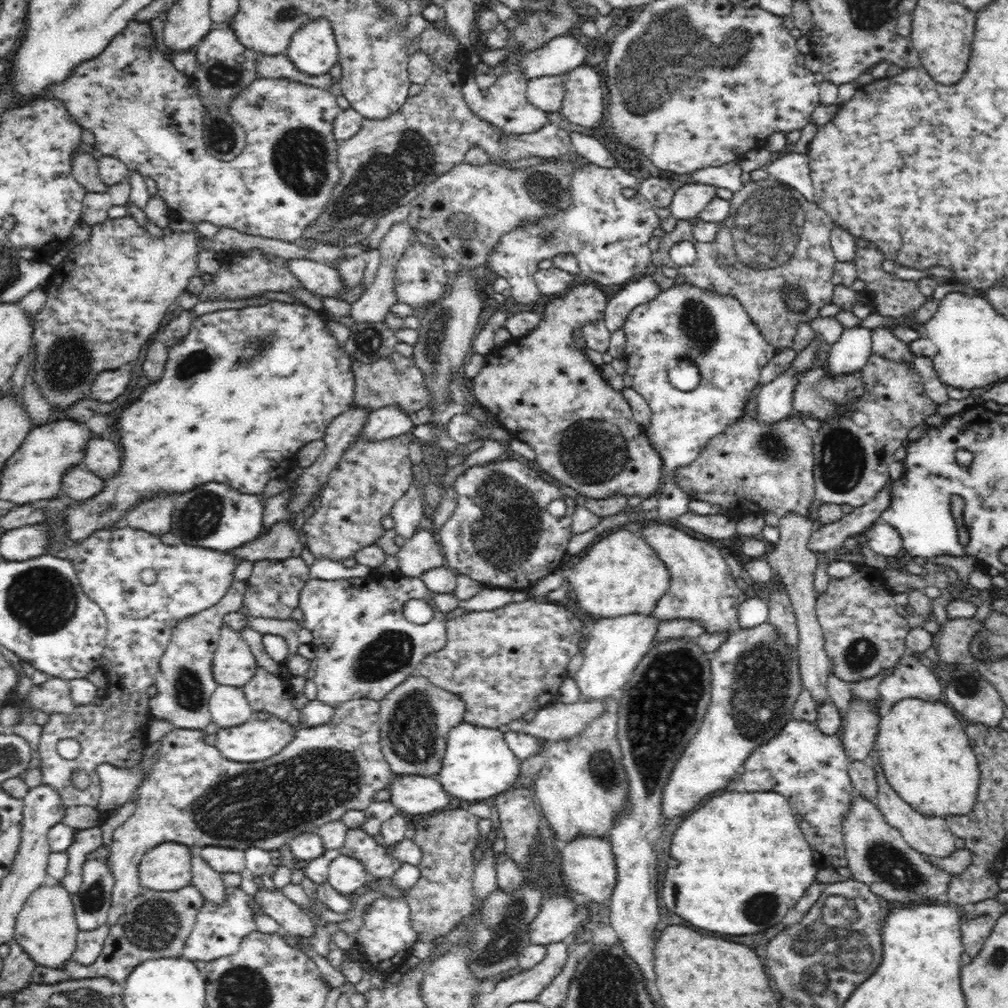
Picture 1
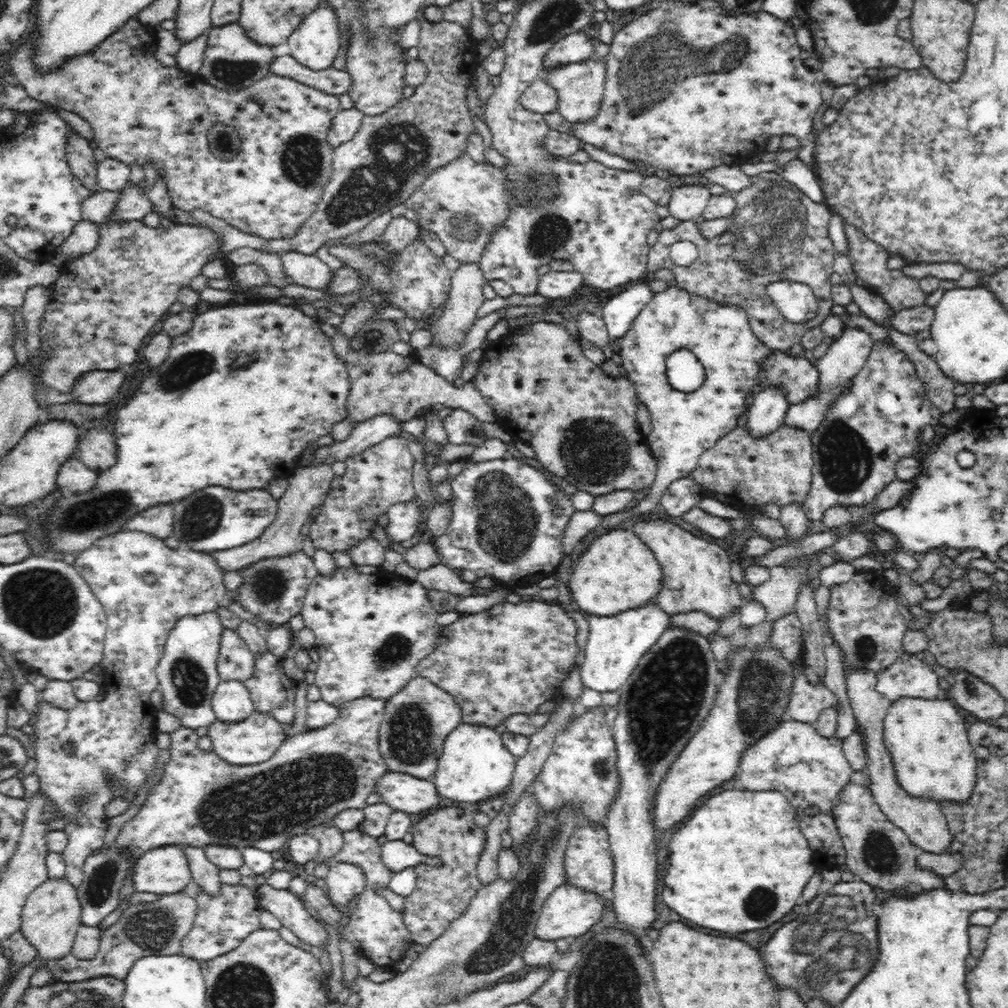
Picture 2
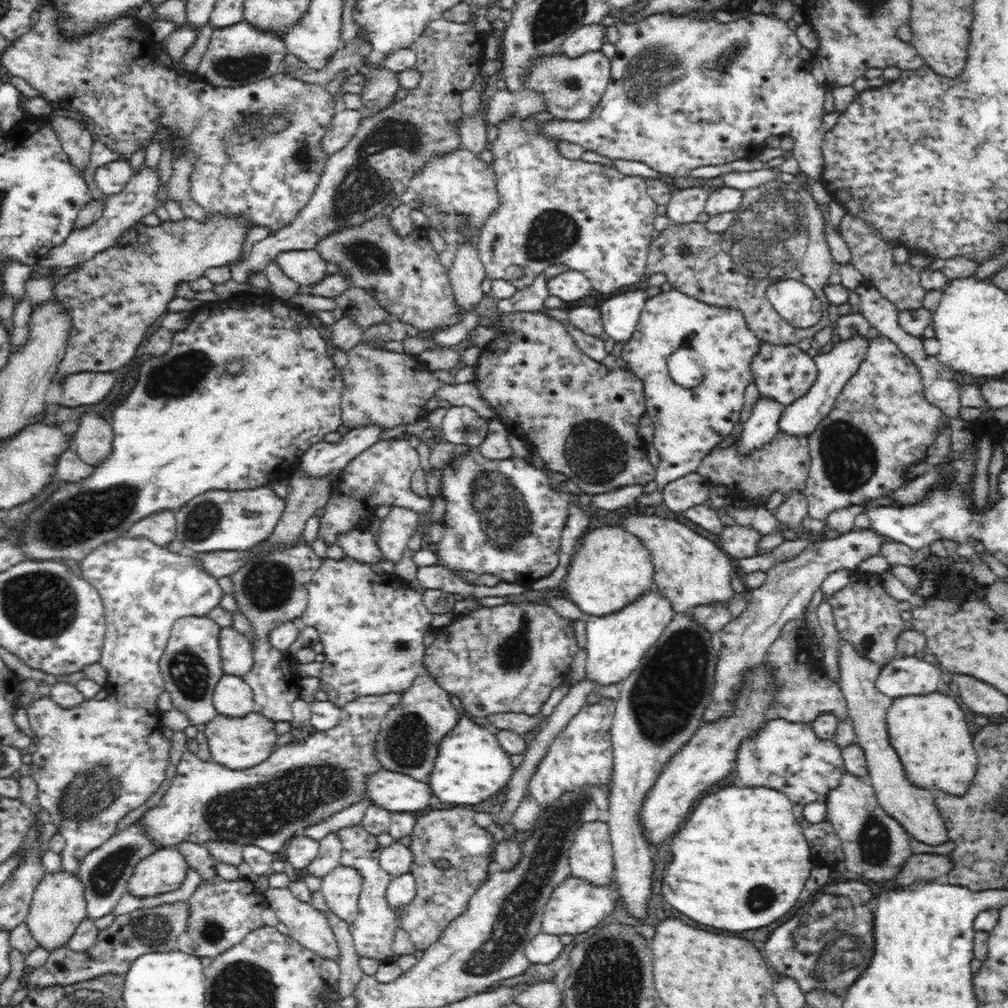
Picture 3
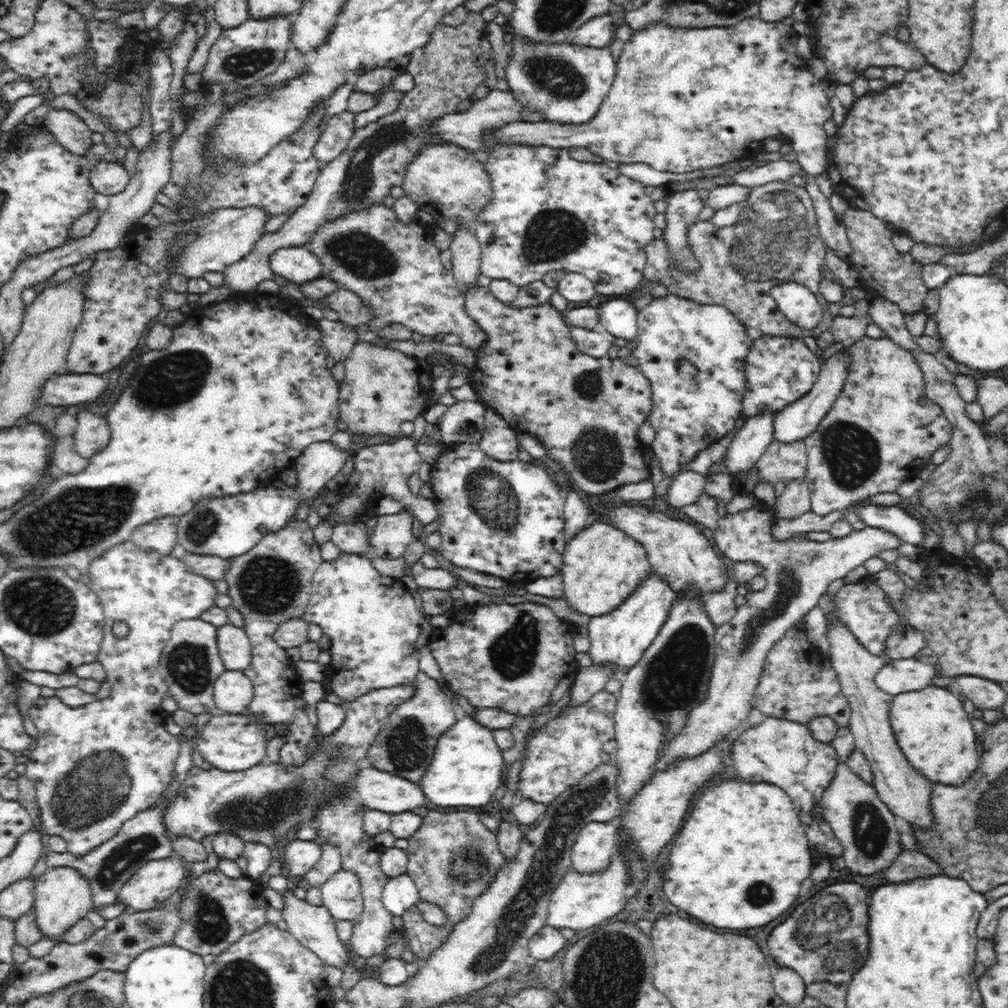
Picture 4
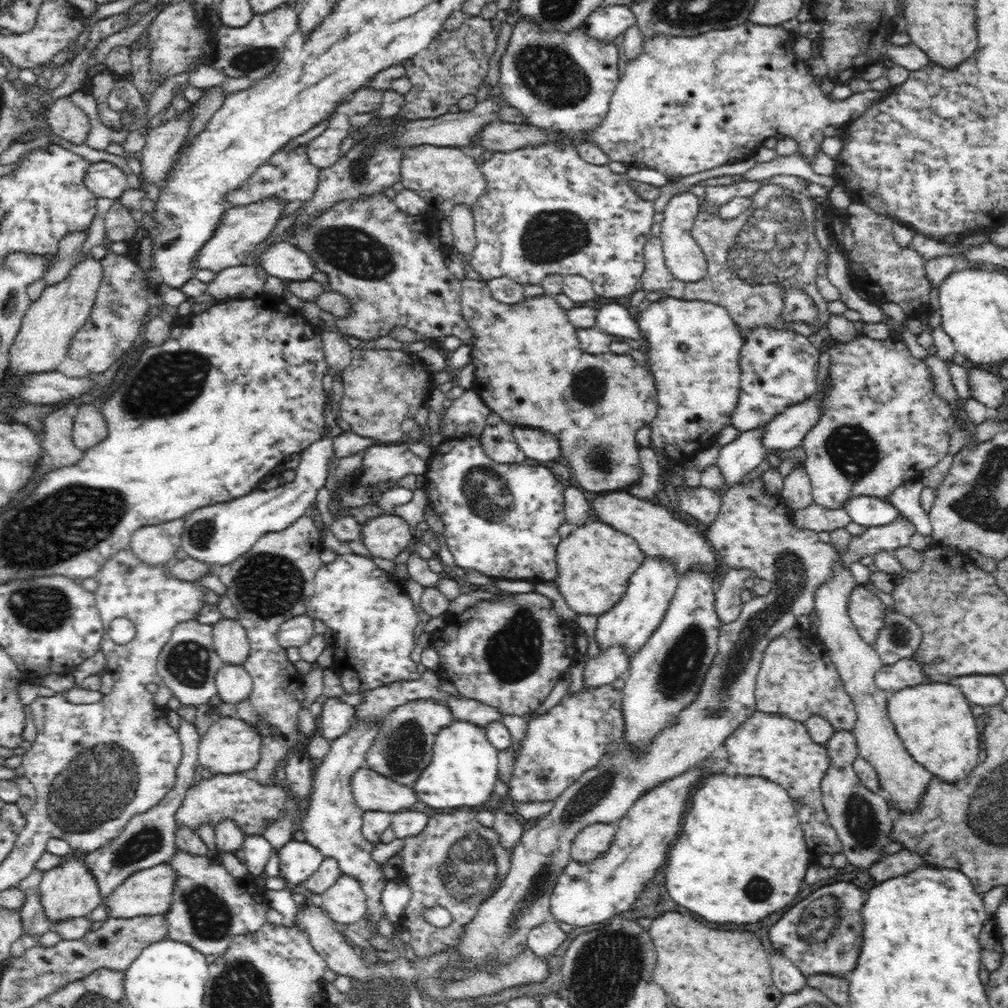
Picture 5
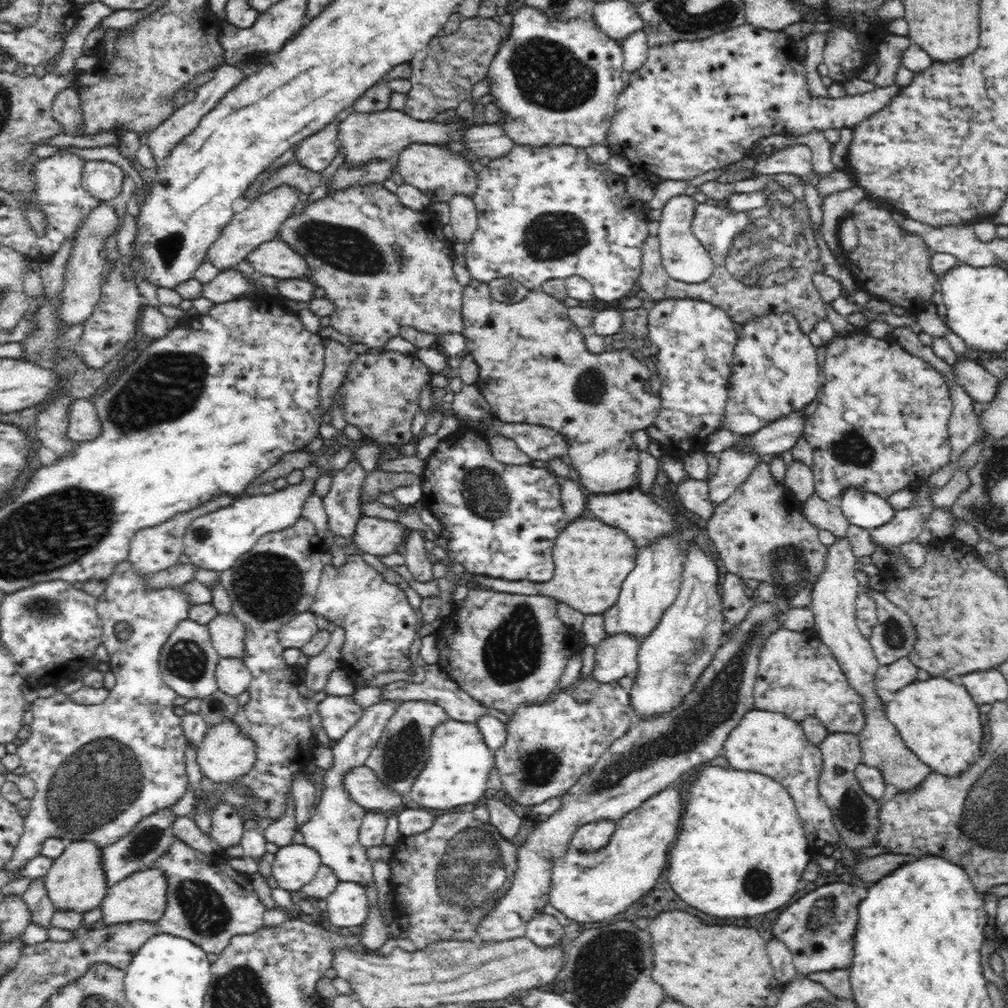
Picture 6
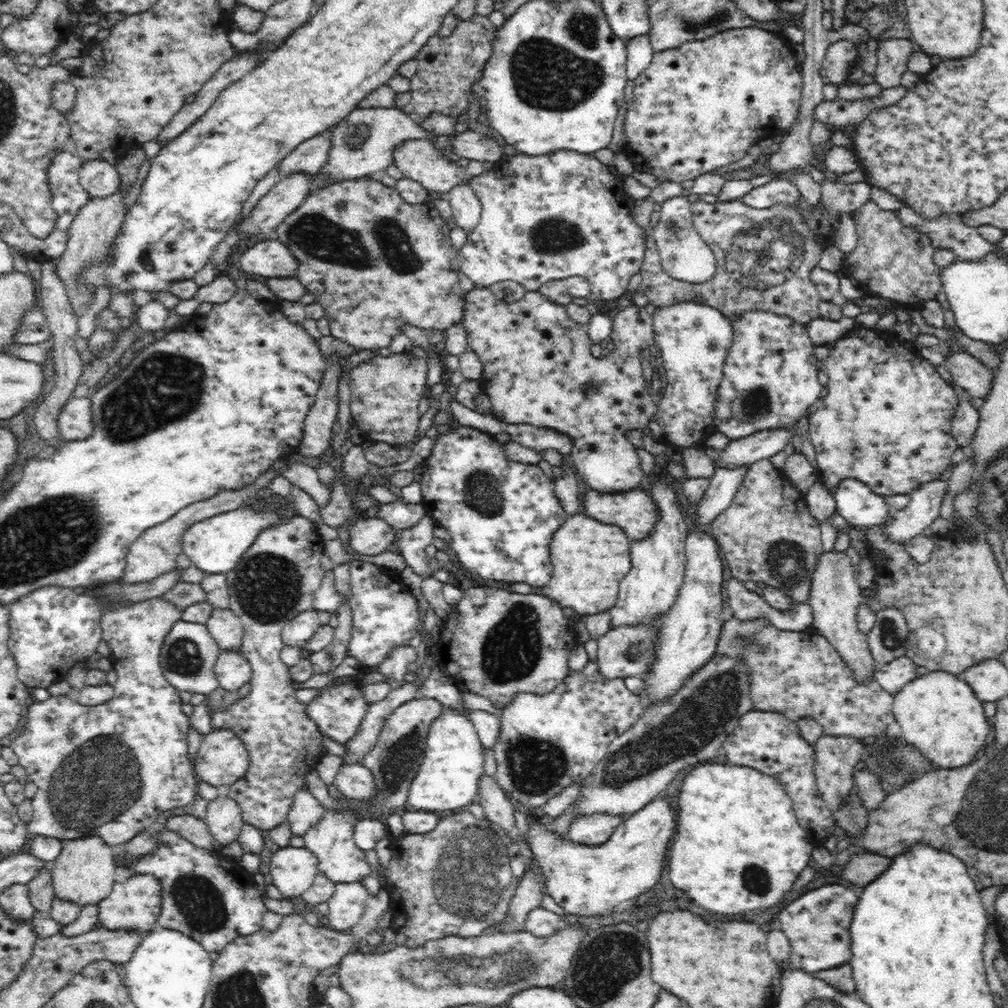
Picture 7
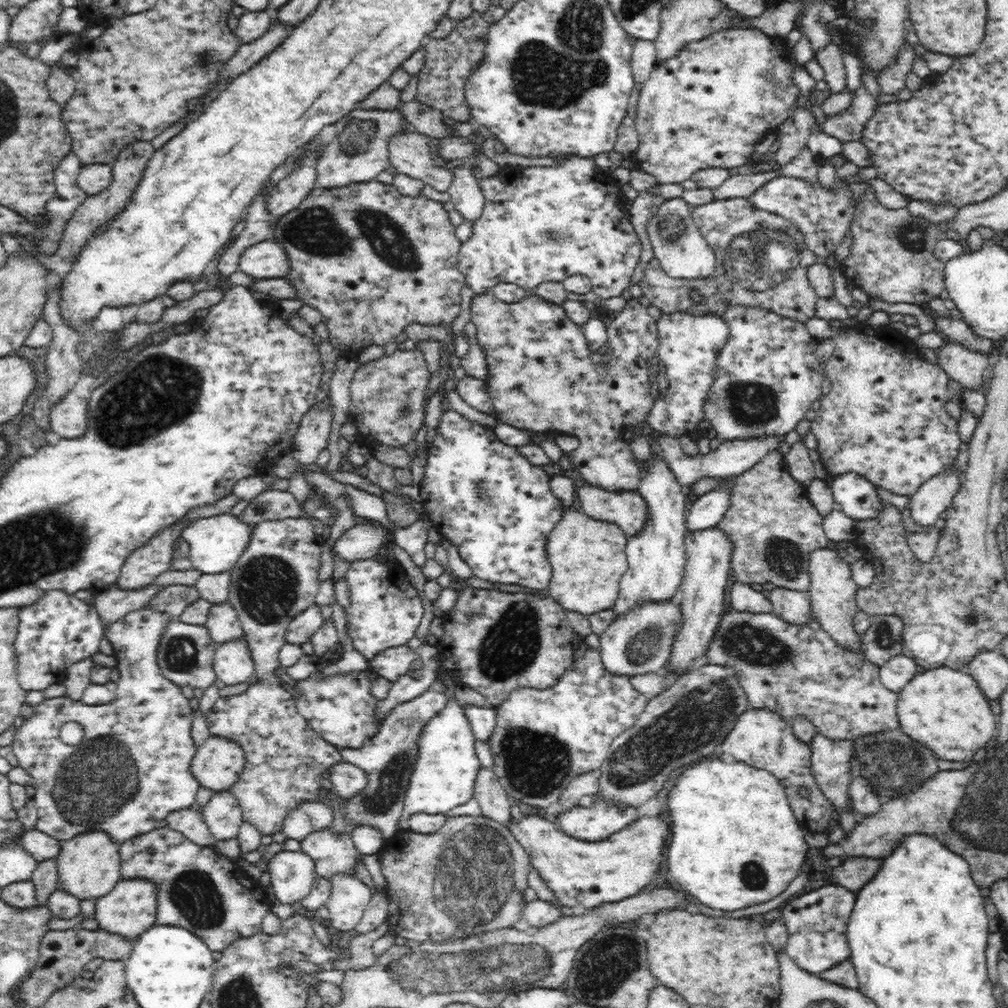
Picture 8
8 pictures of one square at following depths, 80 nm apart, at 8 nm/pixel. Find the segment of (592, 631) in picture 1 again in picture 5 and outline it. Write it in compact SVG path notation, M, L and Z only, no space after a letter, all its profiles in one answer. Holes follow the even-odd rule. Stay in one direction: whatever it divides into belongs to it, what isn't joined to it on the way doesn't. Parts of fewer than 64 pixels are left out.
M644 559L644 564L634 572L628 588L621 596L620 602L609 612L602 614L596 623L594 639L598 643L598 650L606 650L612 645L622 647L624 653L628 654L628 660L635 657L637 650L648 642L651 634L664 620L666 612L675 596L679 584L676 567L672 562L664 559Z

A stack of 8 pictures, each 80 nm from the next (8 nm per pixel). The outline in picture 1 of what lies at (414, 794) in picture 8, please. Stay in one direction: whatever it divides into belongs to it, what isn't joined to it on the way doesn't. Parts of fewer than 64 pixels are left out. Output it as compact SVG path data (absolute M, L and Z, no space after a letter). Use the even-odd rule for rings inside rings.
M462 721L448 733L442 772L437 780L447 794L462 800L486 801L494 794L500 794L519 785L521 760L512 752L500 729L474 726Z

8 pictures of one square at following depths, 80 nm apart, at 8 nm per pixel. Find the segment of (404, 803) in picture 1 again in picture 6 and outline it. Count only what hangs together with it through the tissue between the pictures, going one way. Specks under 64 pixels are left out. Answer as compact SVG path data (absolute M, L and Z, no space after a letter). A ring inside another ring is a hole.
M366 765L349 770L342 781L352 800L366 812L380 811L390 815L407 806L408 796L401 796L382 784L376 773Z

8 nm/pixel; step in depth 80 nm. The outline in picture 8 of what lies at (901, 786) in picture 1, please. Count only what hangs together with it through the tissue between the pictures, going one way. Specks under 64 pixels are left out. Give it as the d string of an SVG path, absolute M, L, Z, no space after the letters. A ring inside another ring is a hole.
M936 667L925 669L899 692L896 714L899 727L912 740L926 746L939 759L962 762L974 759L996 732L998 718L994 718L988 701L971 674Z

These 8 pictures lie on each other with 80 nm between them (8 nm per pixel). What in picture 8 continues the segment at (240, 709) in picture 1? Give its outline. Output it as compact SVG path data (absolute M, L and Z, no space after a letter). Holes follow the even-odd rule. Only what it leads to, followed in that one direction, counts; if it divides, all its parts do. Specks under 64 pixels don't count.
M235 639L218 645L215 650L213 669L217 681L224 686L246 684L255 672L247 639Z

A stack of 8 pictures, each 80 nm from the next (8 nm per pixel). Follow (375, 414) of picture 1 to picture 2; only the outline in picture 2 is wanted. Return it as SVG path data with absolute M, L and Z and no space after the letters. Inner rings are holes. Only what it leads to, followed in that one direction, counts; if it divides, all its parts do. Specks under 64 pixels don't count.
M388 414L368 418L367 421L358 423L344 442L318 449L315 452L317 462L345 461L352 454L358 454L382 442L385 438L394 437L398 432L400 434L403 423Z

